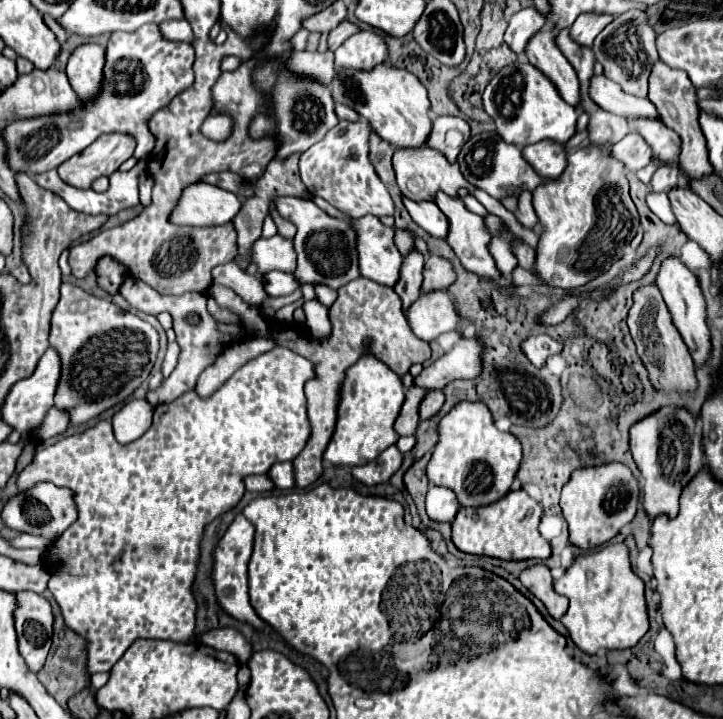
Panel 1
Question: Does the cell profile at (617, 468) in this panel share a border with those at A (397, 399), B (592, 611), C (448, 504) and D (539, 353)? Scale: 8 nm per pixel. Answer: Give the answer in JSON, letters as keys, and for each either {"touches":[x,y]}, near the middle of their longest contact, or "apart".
{"A":"apart","B":{"touches":[595,547]},"C":"apart","D":"apart"}

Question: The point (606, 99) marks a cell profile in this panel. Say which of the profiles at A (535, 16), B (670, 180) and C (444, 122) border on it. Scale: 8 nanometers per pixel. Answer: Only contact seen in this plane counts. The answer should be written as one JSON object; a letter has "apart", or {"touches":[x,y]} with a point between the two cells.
{"A":"apart","B":"apart","C":"apart"}

